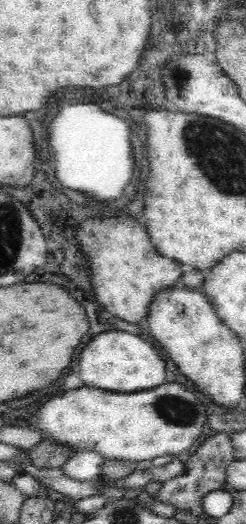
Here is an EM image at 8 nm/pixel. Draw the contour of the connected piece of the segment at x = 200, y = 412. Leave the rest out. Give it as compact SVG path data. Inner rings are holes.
M165 382L140 393L100 393L84 387L64 397L52 397L36 413L28 413L26 421L31 427L42 428L46 438L68 443L73 450L92 450L107 460L137 463L188 451L208 425L208 412L195 390Z

